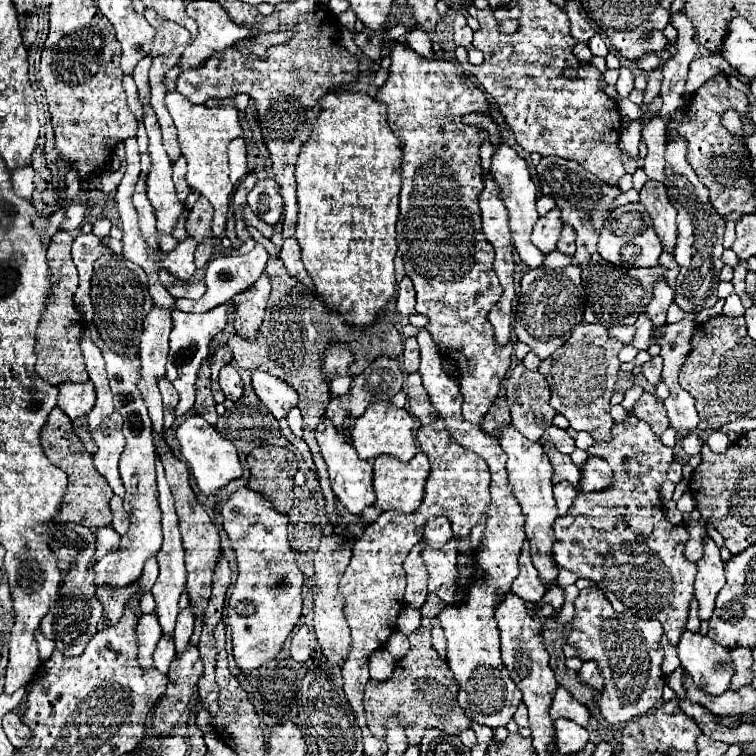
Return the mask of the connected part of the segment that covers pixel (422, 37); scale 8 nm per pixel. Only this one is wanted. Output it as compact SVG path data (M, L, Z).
M412 28L412 30L406 34L406 44L408 44L414 52L418 52L420 56L432 60L432 54L434 54L434 52L432 52L432 42L430 42L428 34L422 32L420 28Z

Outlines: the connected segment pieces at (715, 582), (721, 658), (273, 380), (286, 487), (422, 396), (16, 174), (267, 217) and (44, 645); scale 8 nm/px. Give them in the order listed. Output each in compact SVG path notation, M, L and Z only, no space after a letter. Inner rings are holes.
M712 538L704 542L704 556L698 560L698 574L694 582L694 598L698 600L700 620L708 620L714 612L714 600L720 588L726 584L724 562L720 558L720 548Z
M686 630L678 644L678 660L702 692L720 696L730 688L734 676L730 650L718 646L708 636Z
M256 370L252 374L252 388L276 420L286 418L288 412L298 404L298 392L268 372Z
M260 446L254 448L248 454L248 468L250 468L250 482L248 486L256 492L260 492L266 500L270 500L274 504L274 508L278 512L288 514L292 510L294 504L294 474L298 472L298 464L294 454L288 448L278 448L278 446Z
M418 372L410 374L408 380L406 380L406 384L408 384L408 406L410 406L410 412L414 416L418 416L422 424L428 424L428 422L436 420L438 412L430 404L430 398L428 398L424 386L422 386L420 374Z
M26 164L26 166L22 166L20 170L14 170L14 172L12 172L14 190L16 190L18 196L22 196L22 198L26 198L26 200L30 200L32 190L34 190L32 180L34 180L34 170L32 170L30 164Z
M272 178L260 180L256 188L248 194L248 206L262 222L272 226L278 224L282 218L282 206L284 206L278 182Z
M36 630L36 632L34 632L34 640L36 640L36 644L38 644L40 660L42 660L42 662L46 662L46 660L48 660L48 656L52 656L52 652L54 652L54 642L52 642L52 640L48 640L40 630Z

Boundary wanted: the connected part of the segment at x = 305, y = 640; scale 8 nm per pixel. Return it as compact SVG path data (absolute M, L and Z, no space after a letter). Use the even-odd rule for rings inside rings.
M306 626L294 632L292 642L290 642L290 654L296 662L306 662L310 658L310 634Z

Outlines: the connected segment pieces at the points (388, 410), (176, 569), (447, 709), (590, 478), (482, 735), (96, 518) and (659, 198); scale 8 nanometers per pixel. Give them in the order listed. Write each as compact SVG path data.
M390 400L374 402L372 406L368 406L366 412L360 418L356 418L350 436L352 446L356 448L362 460L374 460L380 454L390 454L402 462L408 462L418 452L414 442L414 418L408 414L406 408L396 408Z
M156 460L156 472L158 472L158 492L160 492L160 506L162 506L162 528L164 528L164 542L158 552L158 564L160 564L160 576L152 588L154 600L156 600L156 616L160 620L162 632L172 634L174 632L174 622L178 616L178 600L182 590L186 588L186 568L184 568L184 548L182 548L182 536L178 530L178 516L174 510L174 498L170 494L170 486L164 478L164 468L162 462Z
M428 594L426 604L420 608L420 612L424 614L424 622L416 632L408 636L410 652L406 654L406 658L402 658L396 664L390 680L368 682L364 692L366 722L368 722L368 730L376 738L386 736L386 720L390 716L400 716L400 726L404 728L410 746L420 746L422 736L428 728L438 728L454 736L470 728L470 718L464 714L464 710L458 704L458 682L454 680L454 674L448 668L448 664L440 660L438 652L432 646L432 636L430 636L432 620L442 612L442 608L446 608L446 604L438 596Z
M590 458L582 466L580 488L584 492L600 492L600 490L606 490L612 484L612 478L614 478L614 474L612 474L608 462L604 462L600 458Z
M472 722L472 730L474 730L476 738L478 738L478 744L488 746L488 742L490 742L490 738L492 738L492 730L486 728L486 726L480 726L478 722Z
M58 406L50 412L46 424L42 426L40 442L42 442L44 454L48 456L48 460L68 474L68 488L66 488L60 512L56 514L56 522L74 522L86 528L108 526L112 522L112 512L108 504L112 498L112 490L106 478L94 468L92 456L86 452L82 440L72 432L70 418Z
M646 182L646 186L640 190L640 204L648 210L654 230L664 246L664 252L672 254L676 246L676 210L668 202L668 192L666 186L660 182Z

